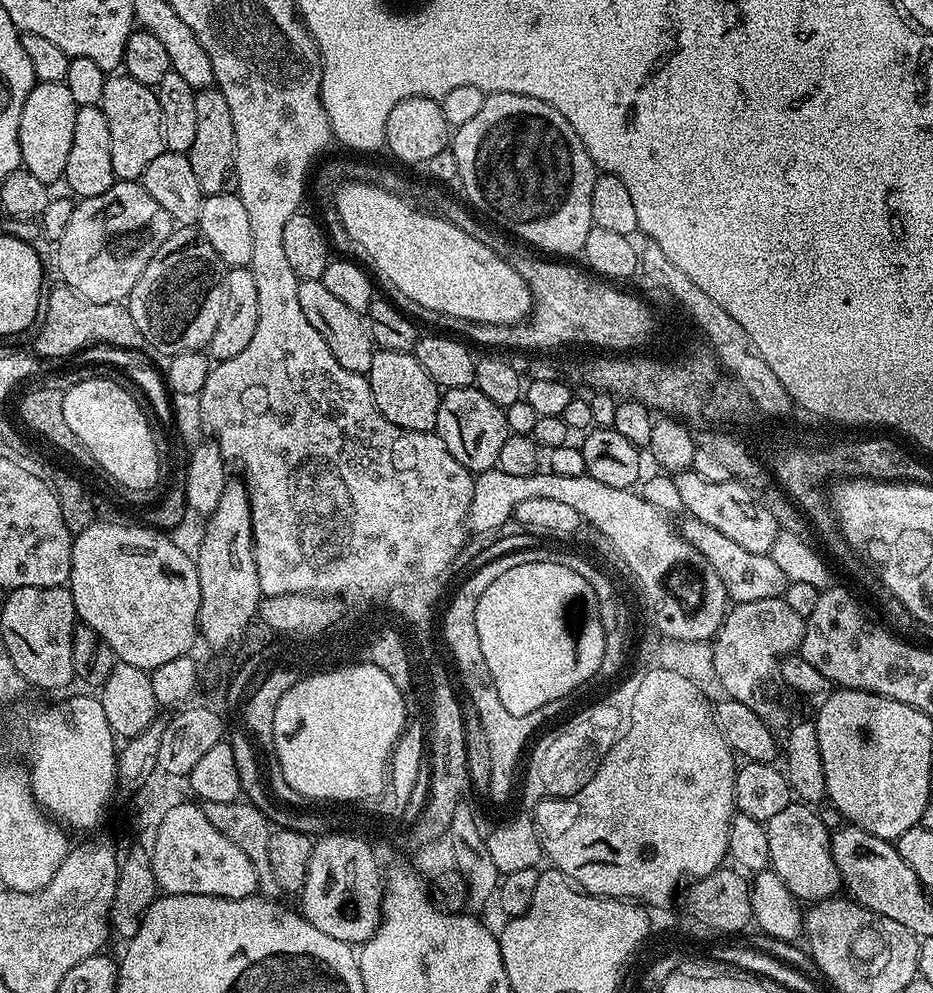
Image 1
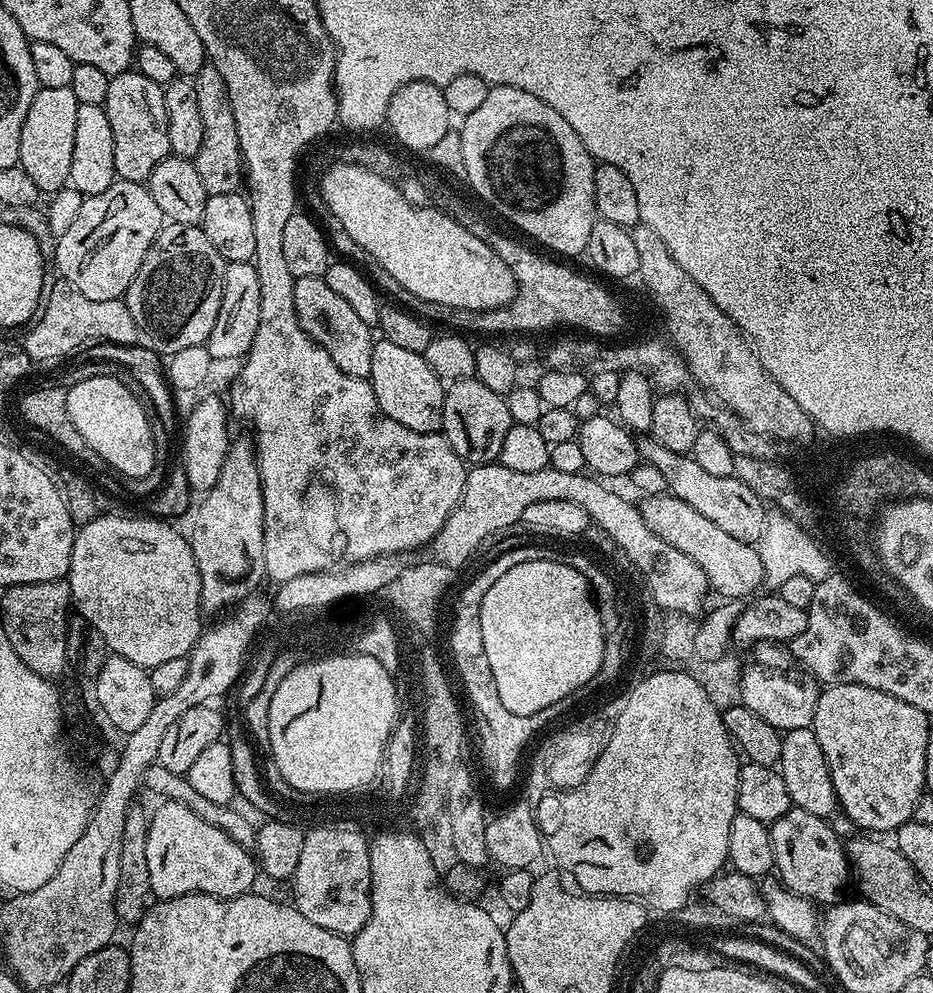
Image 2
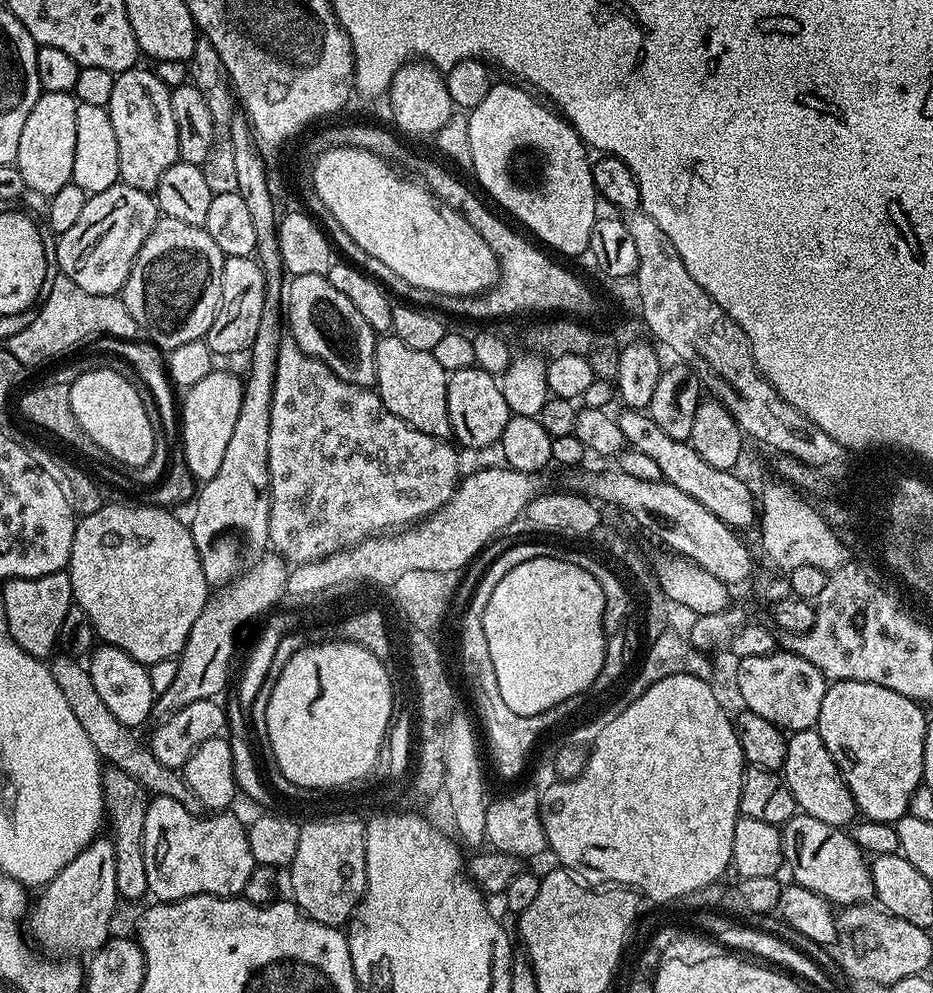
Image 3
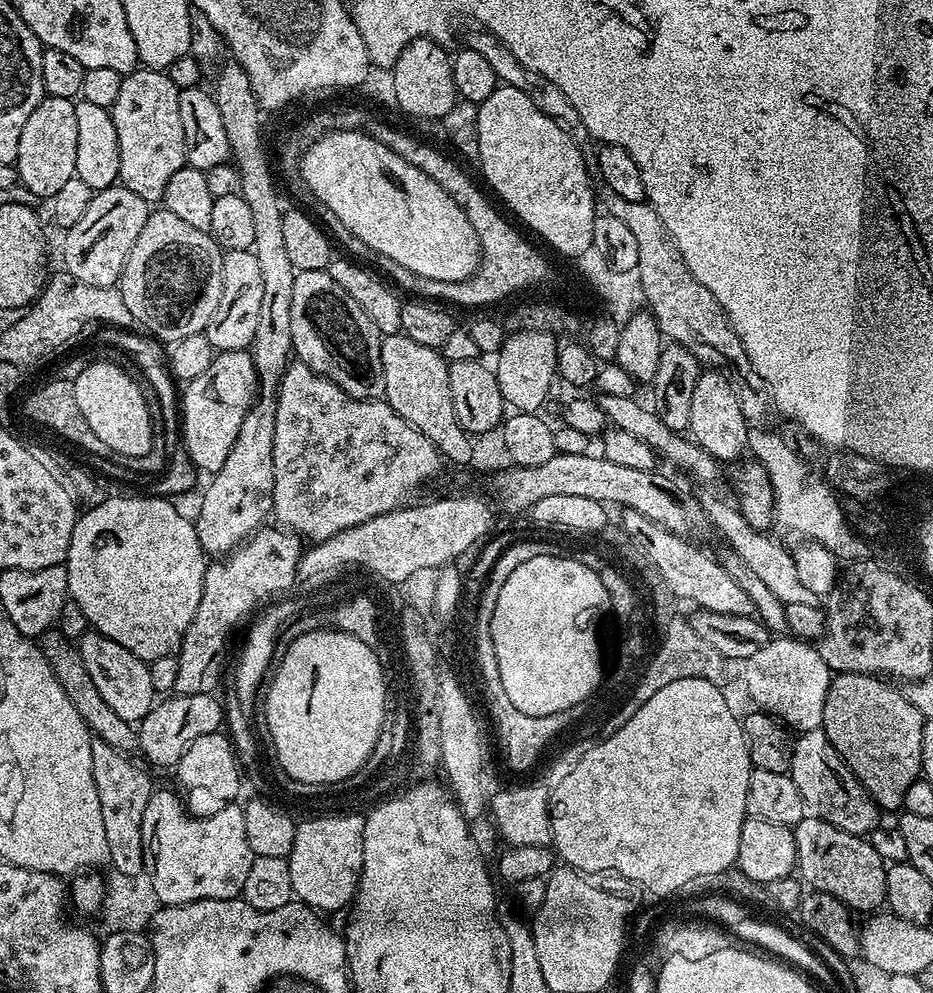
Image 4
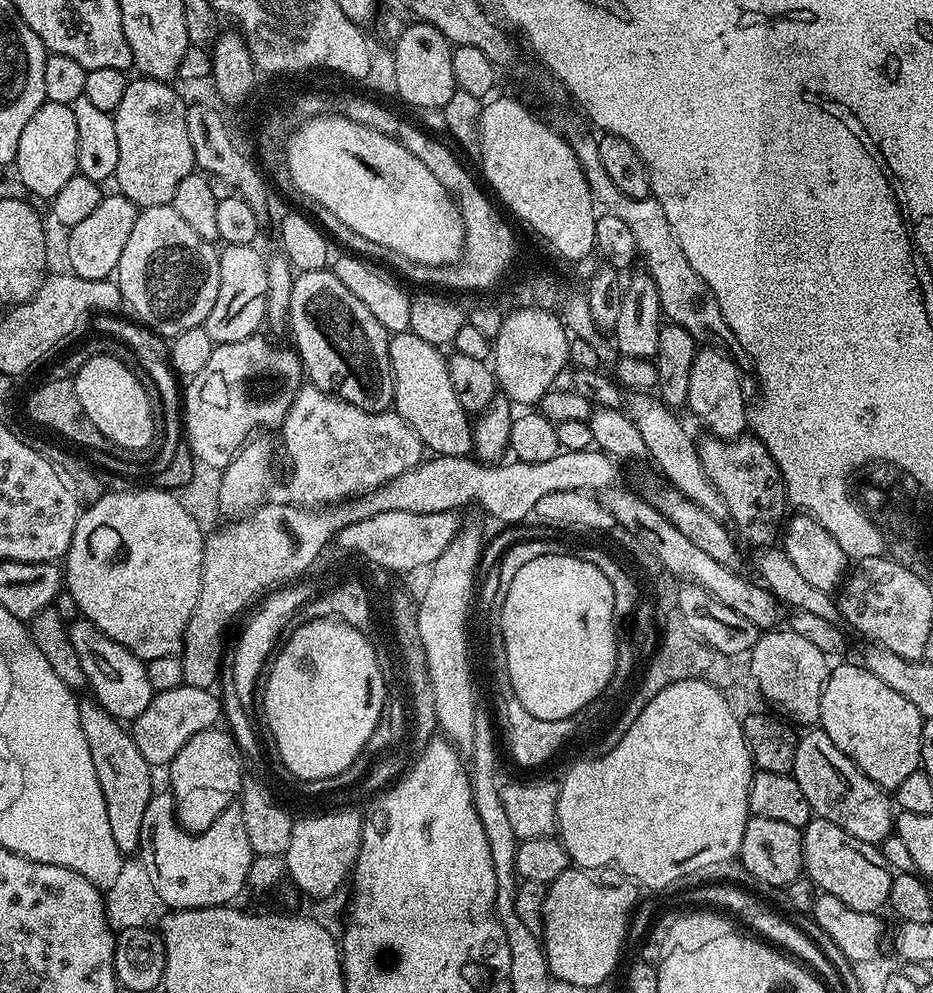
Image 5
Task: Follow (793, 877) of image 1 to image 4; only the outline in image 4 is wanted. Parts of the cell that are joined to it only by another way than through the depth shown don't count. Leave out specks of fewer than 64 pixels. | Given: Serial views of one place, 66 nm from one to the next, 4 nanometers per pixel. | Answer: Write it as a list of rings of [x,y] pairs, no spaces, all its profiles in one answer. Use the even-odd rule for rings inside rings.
[[[807,814],[794,825],[792,833],[798,876],[809,889],[830,894],[857,913],[875,913],[885,903],[888,869],[865,837],[846,834],[846,830],[838,830],[838,826]]]

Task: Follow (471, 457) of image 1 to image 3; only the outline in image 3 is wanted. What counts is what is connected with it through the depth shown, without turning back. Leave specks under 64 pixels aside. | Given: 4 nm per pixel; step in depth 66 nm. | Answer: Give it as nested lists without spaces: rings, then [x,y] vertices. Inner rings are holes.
[[[475,366],[450,372],[446,402],[450,410],[452,436],[461,449],[488,448],[491,444],[493,447],[499,441],[502,430],[506,430],[510,413],[503,397],[501,381],[491,372]]]

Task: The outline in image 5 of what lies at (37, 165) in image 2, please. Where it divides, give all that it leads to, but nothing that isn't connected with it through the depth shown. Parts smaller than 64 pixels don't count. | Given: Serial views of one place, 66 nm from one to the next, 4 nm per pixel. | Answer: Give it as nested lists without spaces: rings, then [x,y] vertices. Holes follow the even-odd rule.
[[[53,100],[45,102],[38,110],[34,110],[34,118],[26,122],[22,129],[22,138],[18,138],[18,154],[14,161],[15,179],[20,181],[26,190],[32,192],[33,197],[41,196],[44,202],[51,201],[52,197],[78,174],[78,125],[74,123],[74,110],[71,104],[59,104]]]

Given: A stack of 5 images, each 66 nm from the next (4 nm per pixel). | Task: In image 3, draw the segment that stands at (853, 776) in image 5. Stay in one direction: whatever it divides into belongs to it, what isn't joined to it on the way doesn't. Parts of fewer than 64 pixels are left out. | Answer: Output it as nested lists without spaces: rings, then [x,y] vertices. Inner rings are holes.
[[[815,727],[793,731],[788,736],[788,749],[782,775],[786,786],[790,786],[790,794],[794,794],[797,809],[803,815],[818,818],[818,822],[826,822],[830,826],[842,829],[847,829],[857,819],[854,798],[834,758],[830,758],[830,750],[826,750],[826,742],[822,742],[820,733]]]

